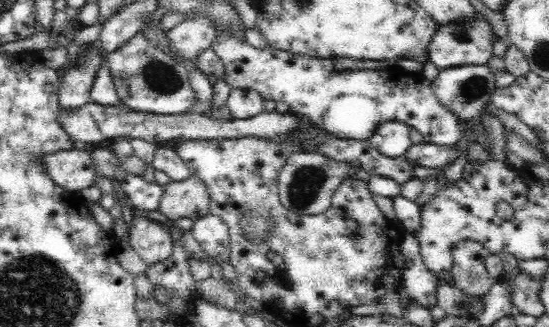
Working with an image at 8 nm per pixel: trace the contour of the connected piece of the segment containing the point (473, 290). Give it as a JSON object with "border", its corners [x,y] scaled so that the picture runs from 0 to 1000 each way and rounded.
{"border":[[[836,734],[823,755],[820,838],[825,878],[856,908],[882,911],[902,869],[887,820],[885,792],[893,774],[869,734]]]}

